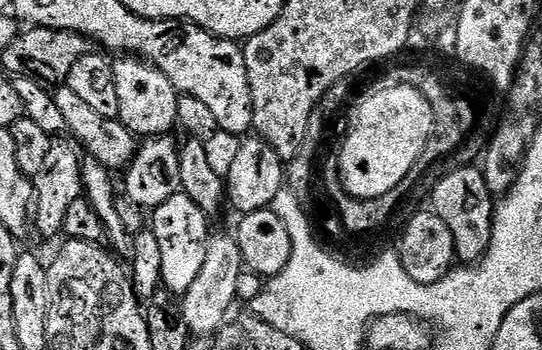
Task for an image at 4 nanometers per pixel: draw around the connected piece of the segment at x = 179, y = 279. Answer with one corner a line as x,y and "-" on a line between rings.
186,192
175,194
166,203
157,206
152,217
150,229
156,235
158,248
162,251
162,284
166,290
168,288
176,296
182,296
190,290
206,261
206,248
212,235
208,230
209,217

